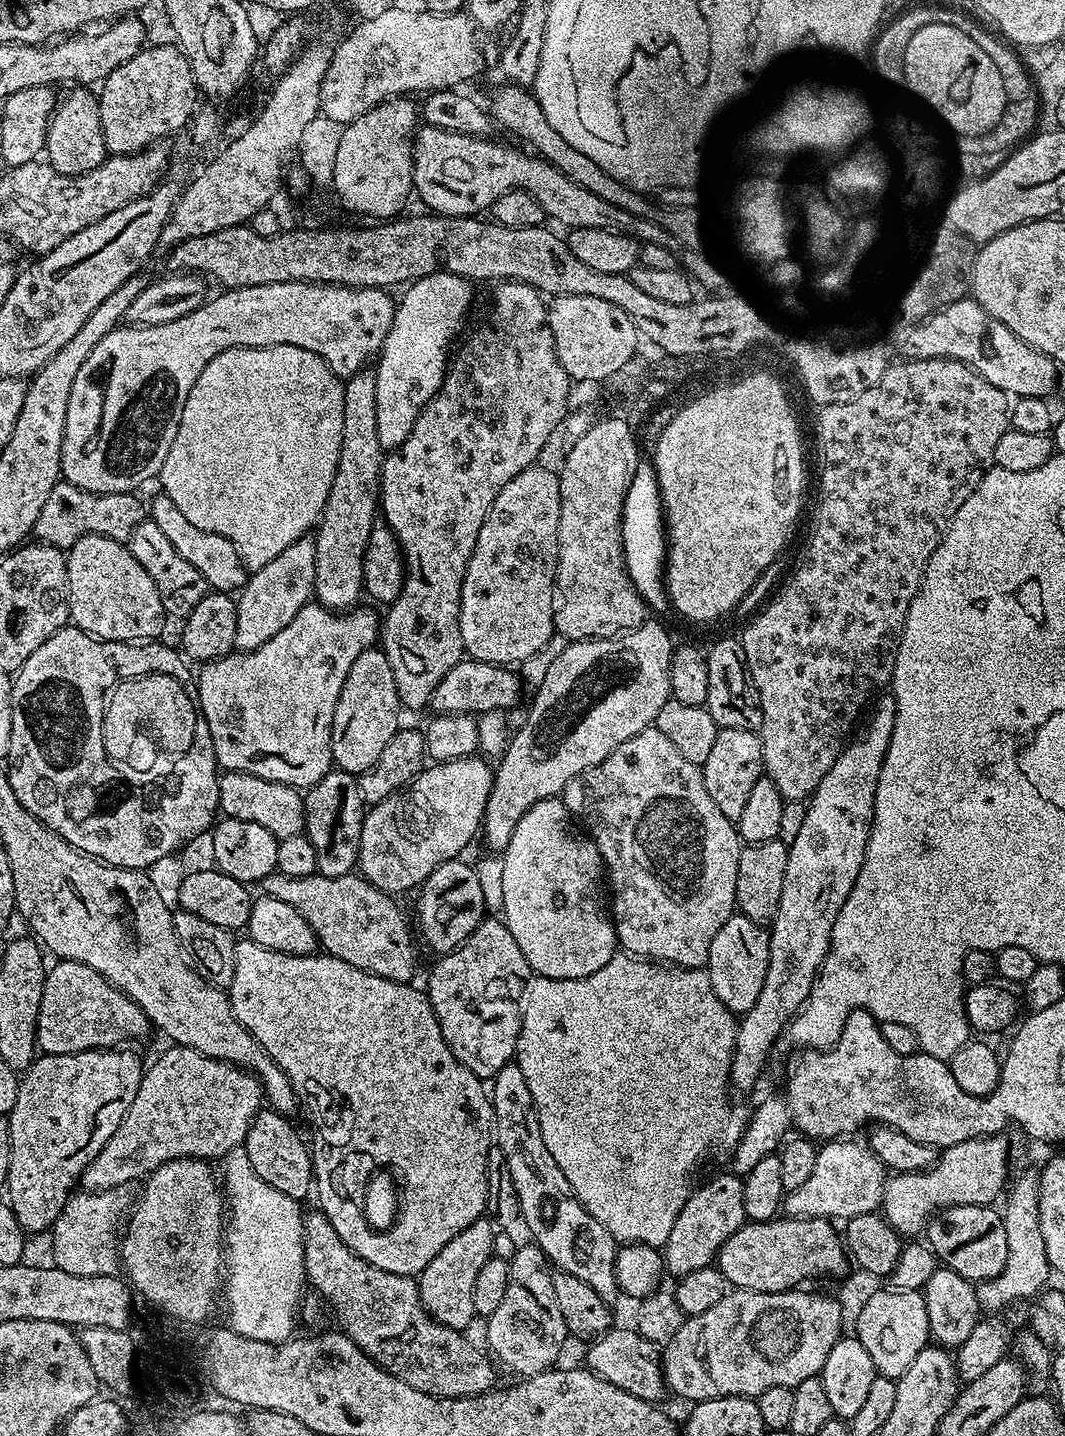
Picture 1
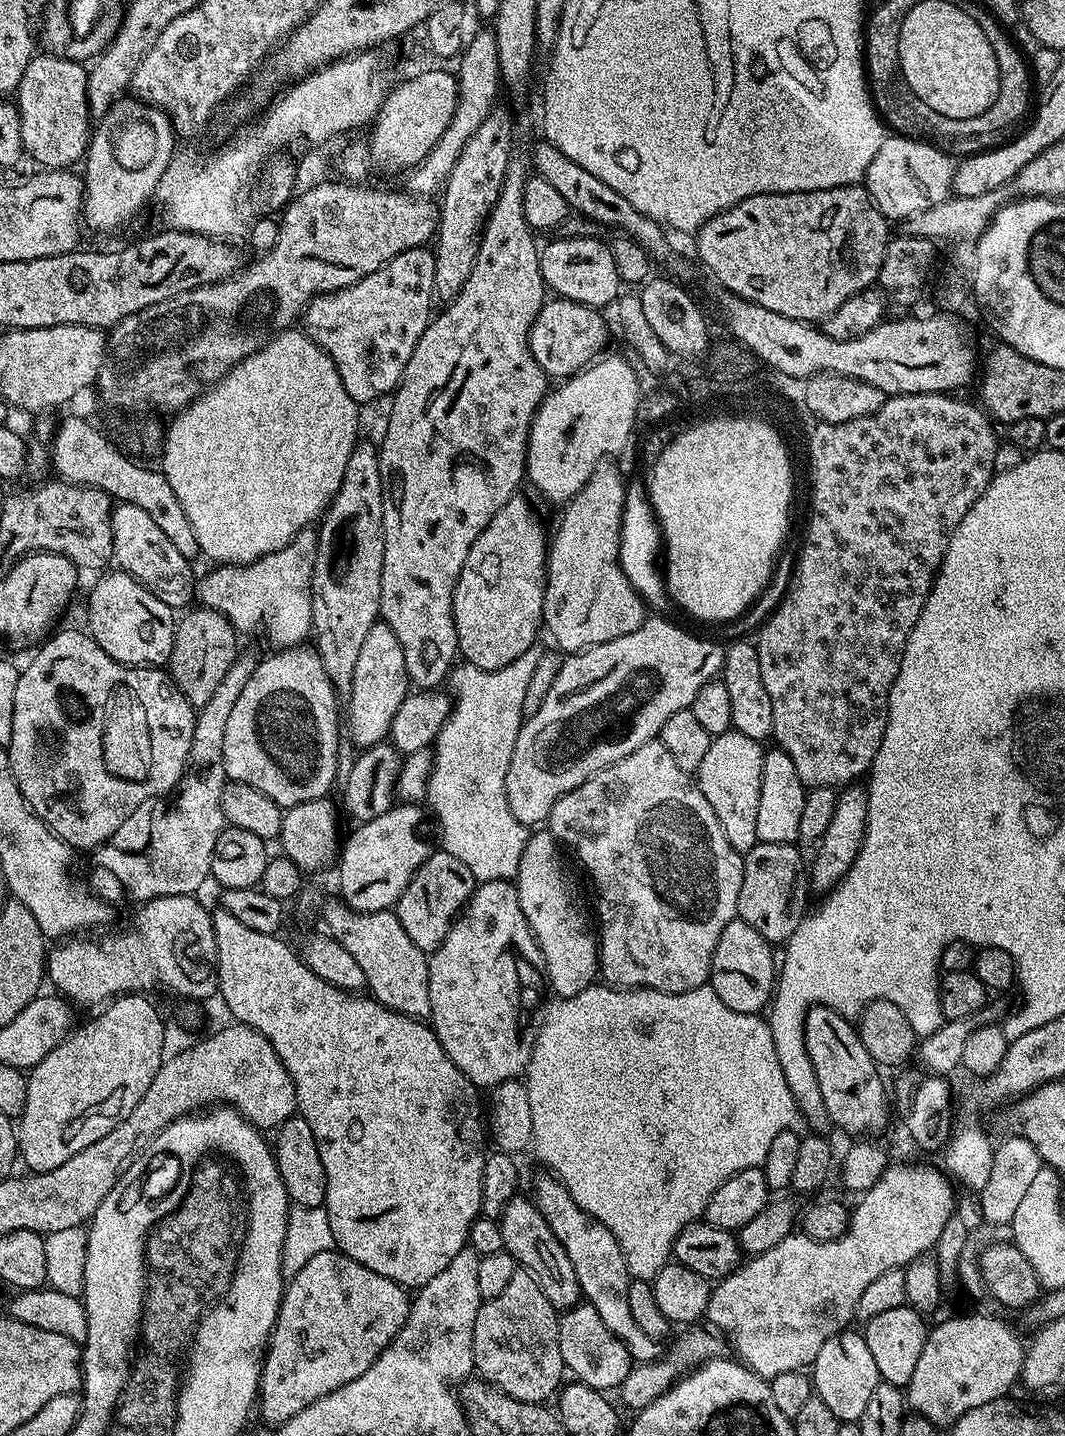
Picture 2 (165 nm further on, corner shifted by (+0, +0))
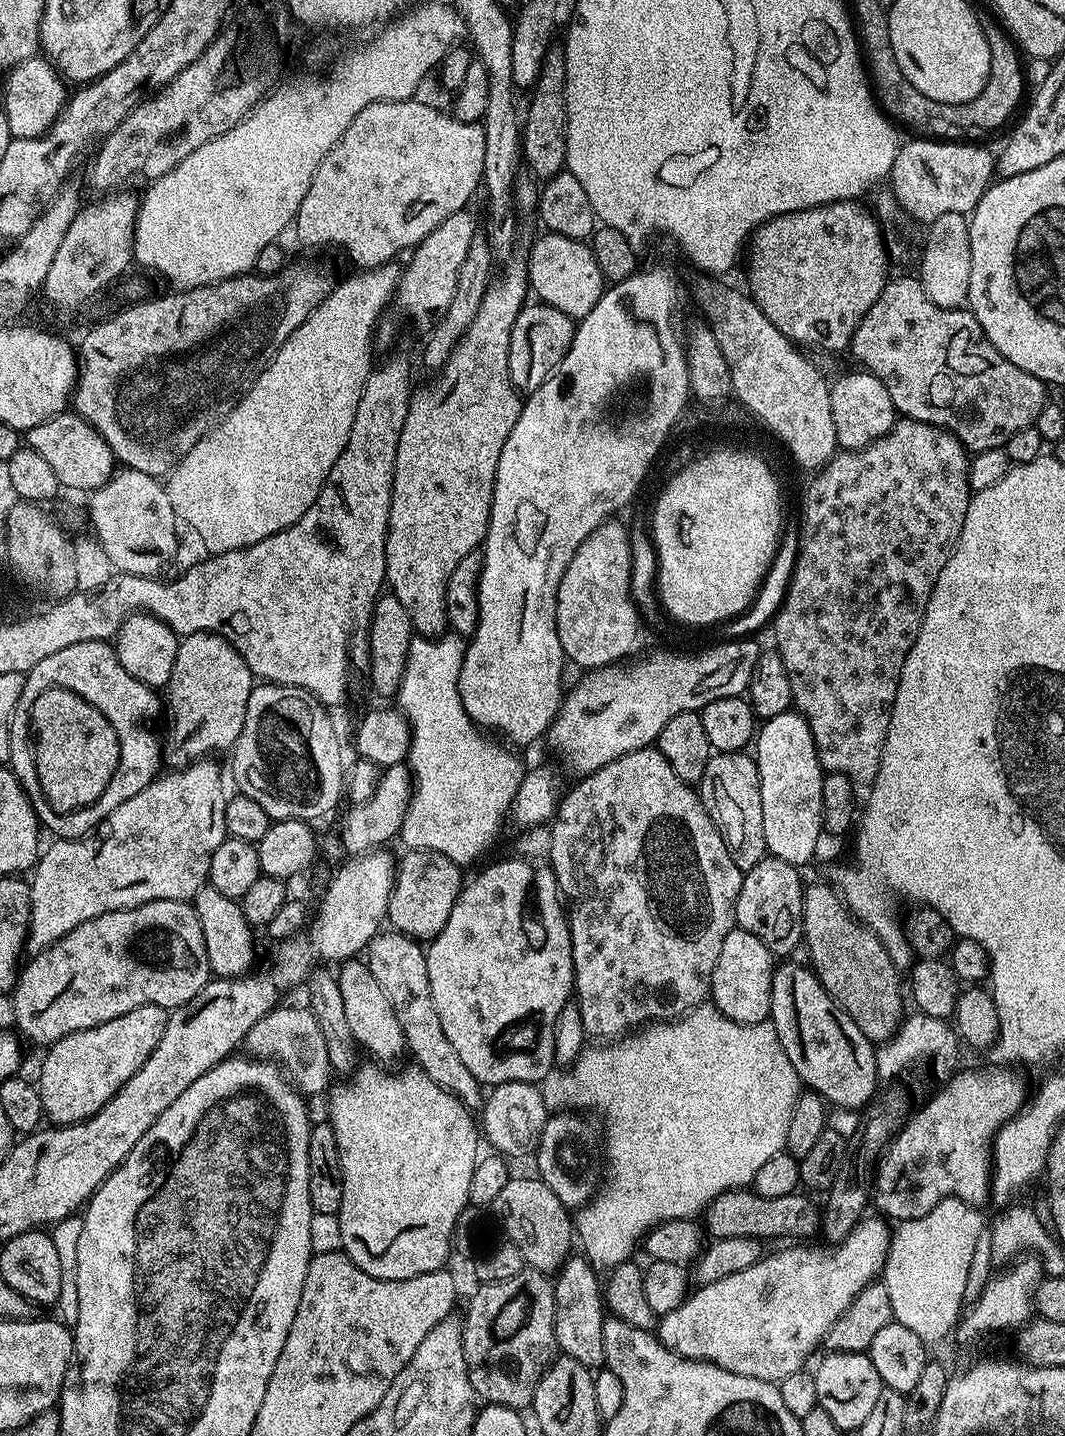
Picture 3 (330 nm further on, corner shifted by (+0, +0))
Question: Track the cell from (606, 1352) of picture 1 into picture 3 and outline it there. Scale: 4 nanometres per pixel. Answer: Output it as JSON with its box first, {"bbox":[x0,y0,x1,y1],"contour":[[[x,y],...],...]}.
{"bbox":[554,1254,606,1370],"contour":[[[580,1254],[569,1255],[554,1276],[554,1330],[556,1346],[563,1355],[582,1362],[596,1370],[604,1364],[602,1350],[602,1326],[606,1315],[602,1280],[597,1271]]]}

